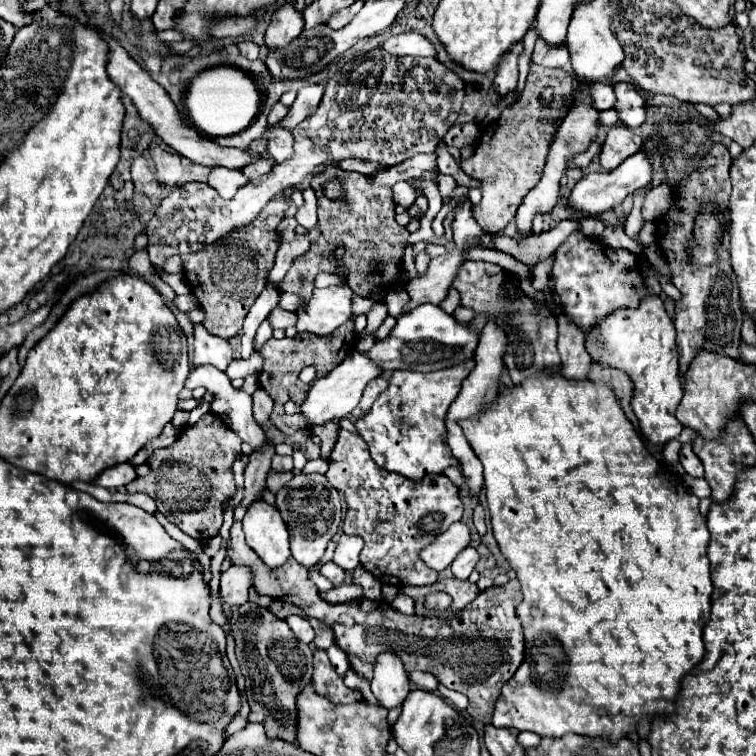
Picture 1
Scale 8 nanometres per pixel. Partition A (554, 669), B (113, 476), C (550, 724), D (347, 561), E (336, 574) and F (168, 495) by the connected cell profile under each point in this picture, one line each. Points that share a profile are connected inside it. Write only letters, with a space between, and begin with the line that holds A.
A C
B
D
E
F

